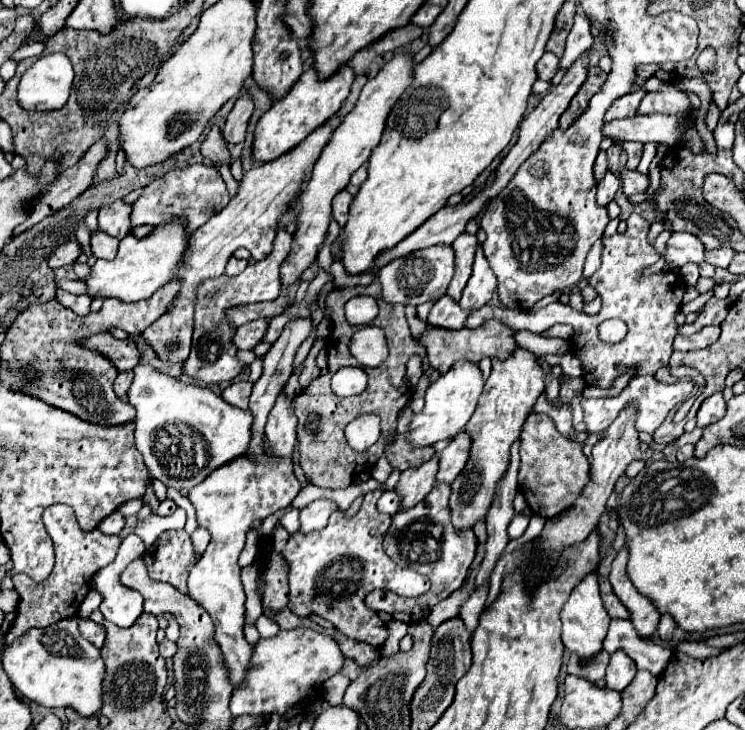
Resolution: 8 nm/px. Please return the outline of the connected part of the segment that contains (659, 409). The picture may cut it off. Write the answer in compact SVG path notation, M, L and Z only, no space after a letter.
M651 375L633 377L629 385L611 401L611 409L619 413L627 403L637 403L639 417L635 423L637 431L653 433L665 419L665 415L693 391L691 381L677 381L671 385L657 383Z

